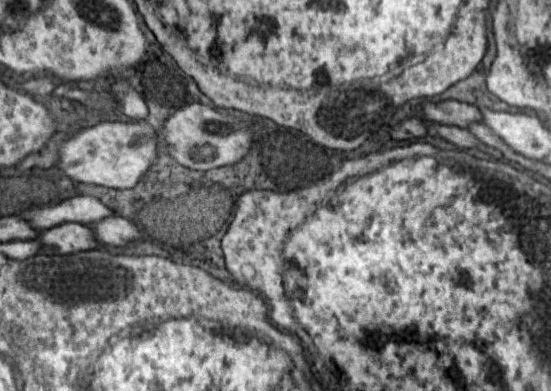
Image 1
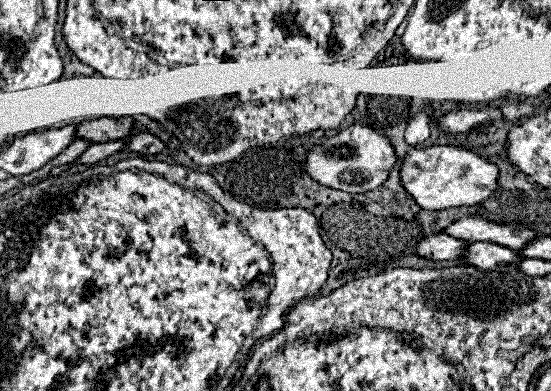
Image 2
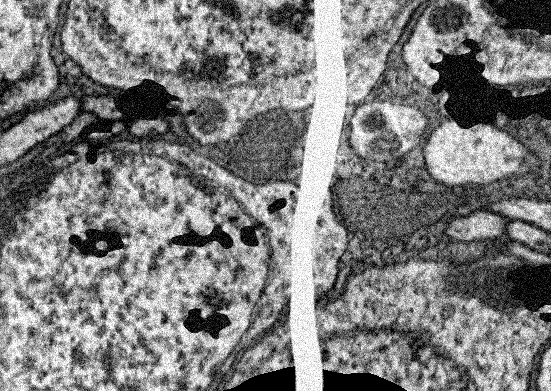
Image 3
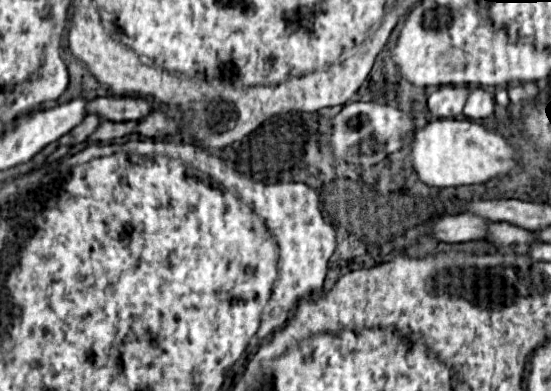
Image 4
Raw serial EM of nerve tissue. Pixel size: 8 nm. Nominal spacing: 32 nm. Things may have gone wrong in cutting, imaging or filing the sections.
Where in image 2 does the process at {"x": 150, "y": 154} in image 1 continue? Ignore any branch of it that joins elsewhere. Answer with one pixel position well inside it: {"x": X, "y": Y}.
{"x": 444, "y": 178}

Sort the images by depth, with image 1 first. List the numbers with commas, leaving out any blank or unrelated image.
1, 2, 4, 3

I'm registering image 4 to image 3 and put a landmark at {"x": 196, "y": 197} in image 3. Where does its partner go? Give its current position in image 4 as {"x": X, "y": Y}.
{"x": 207, "y": 197}

